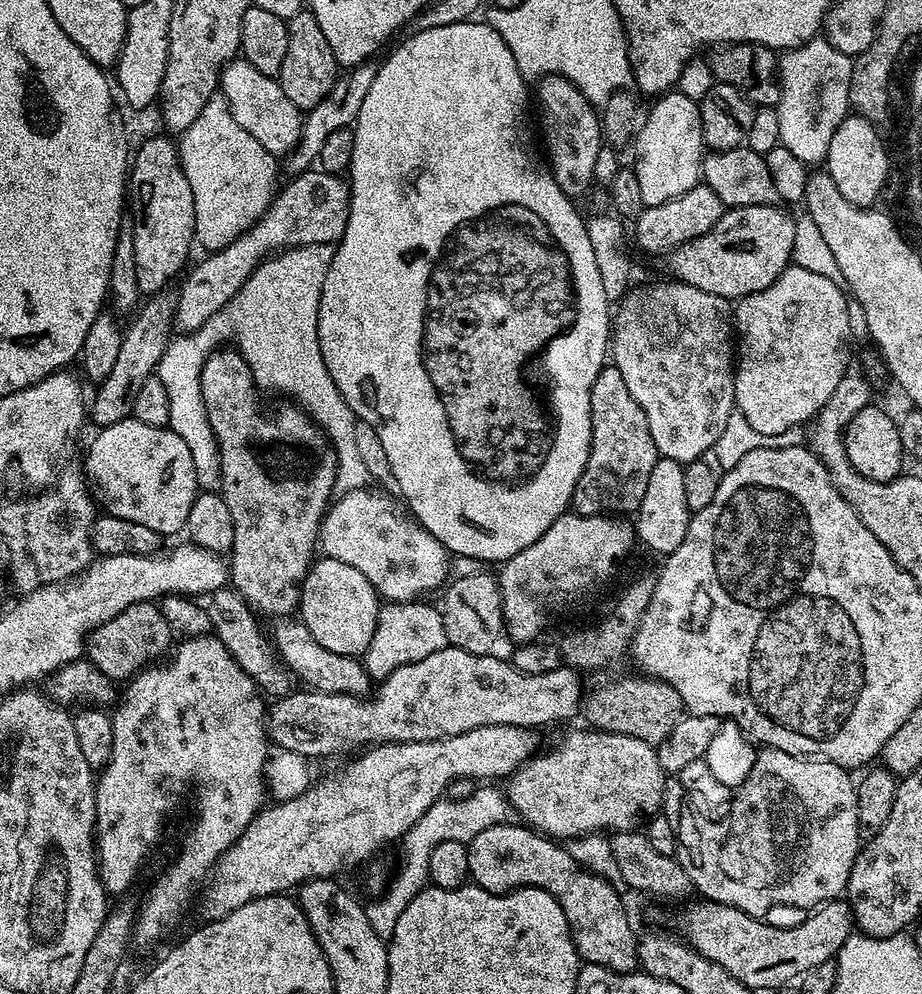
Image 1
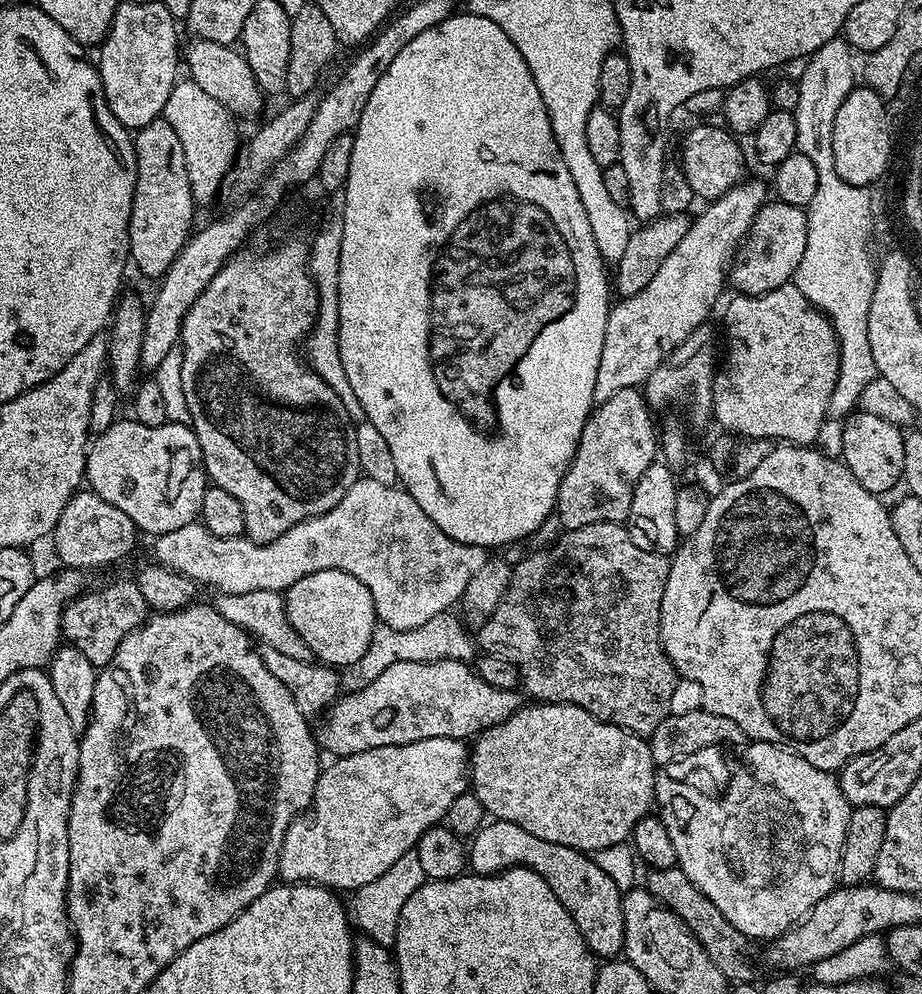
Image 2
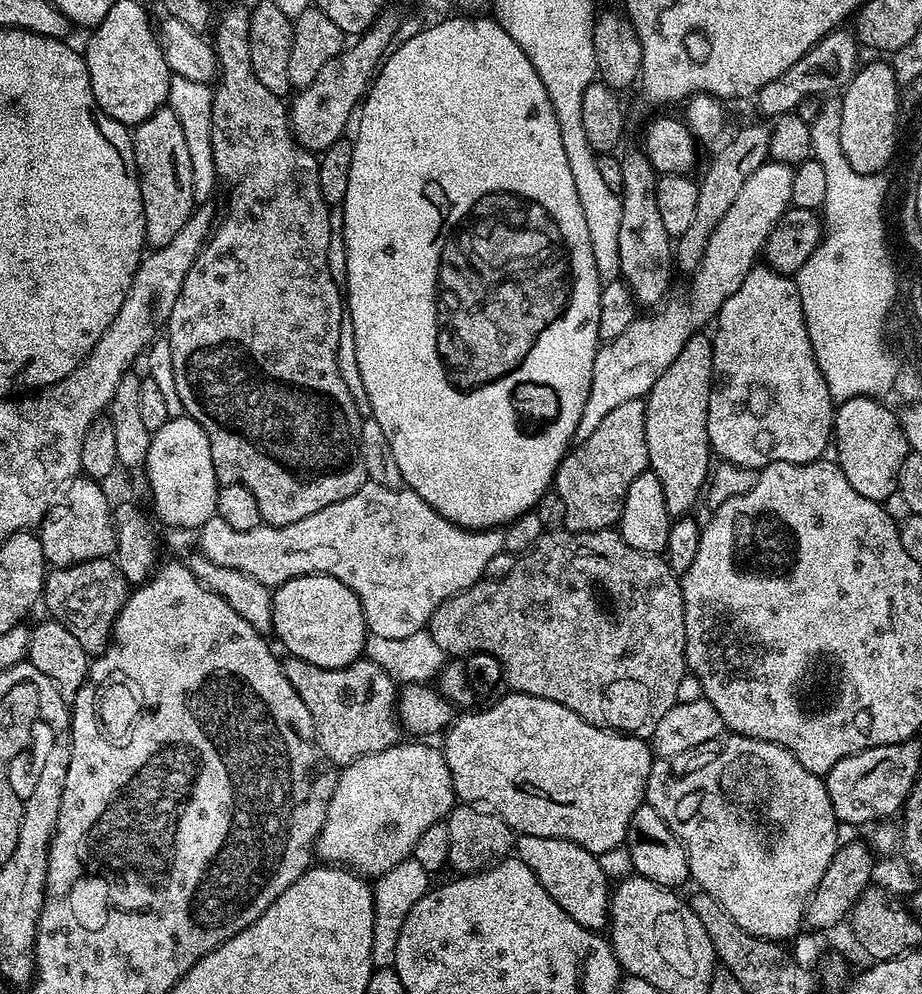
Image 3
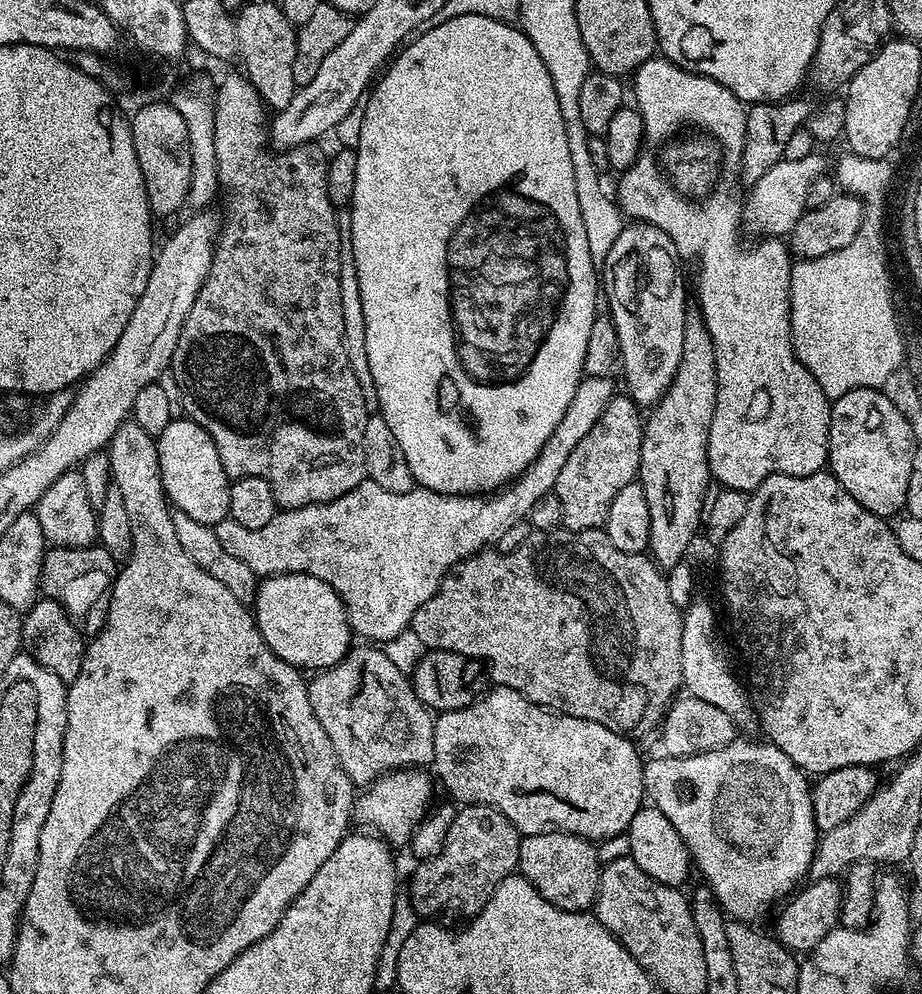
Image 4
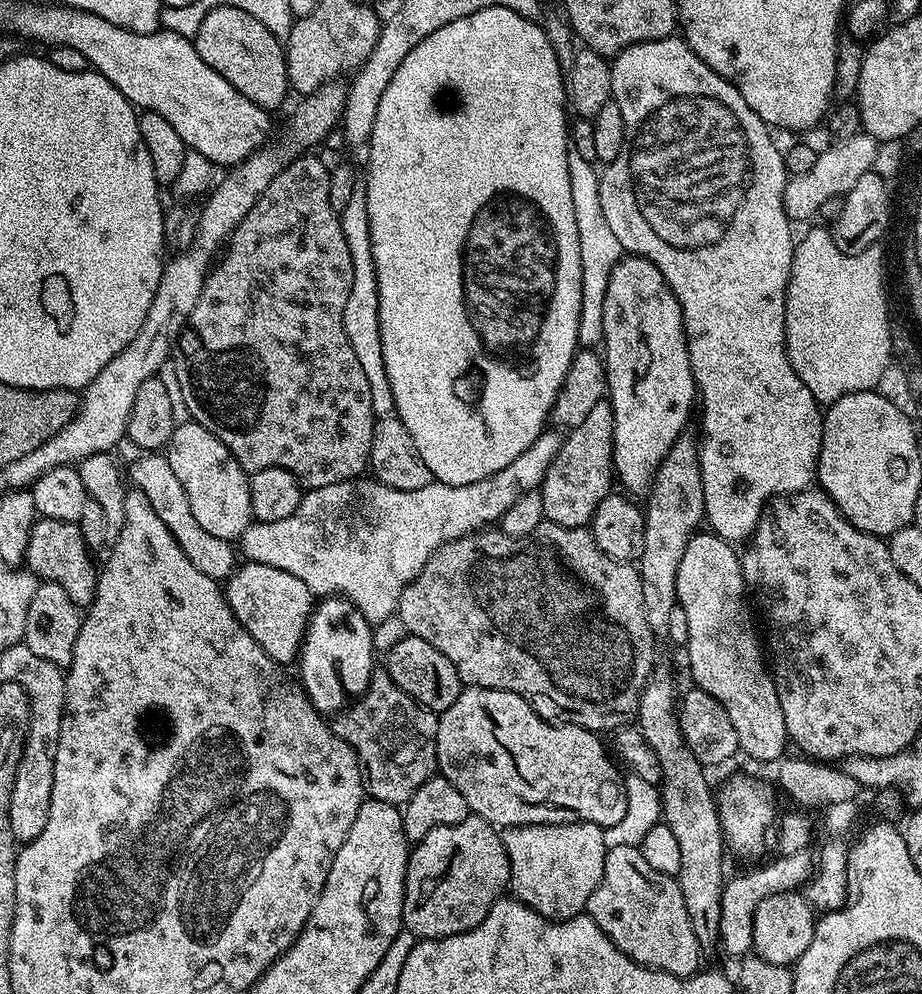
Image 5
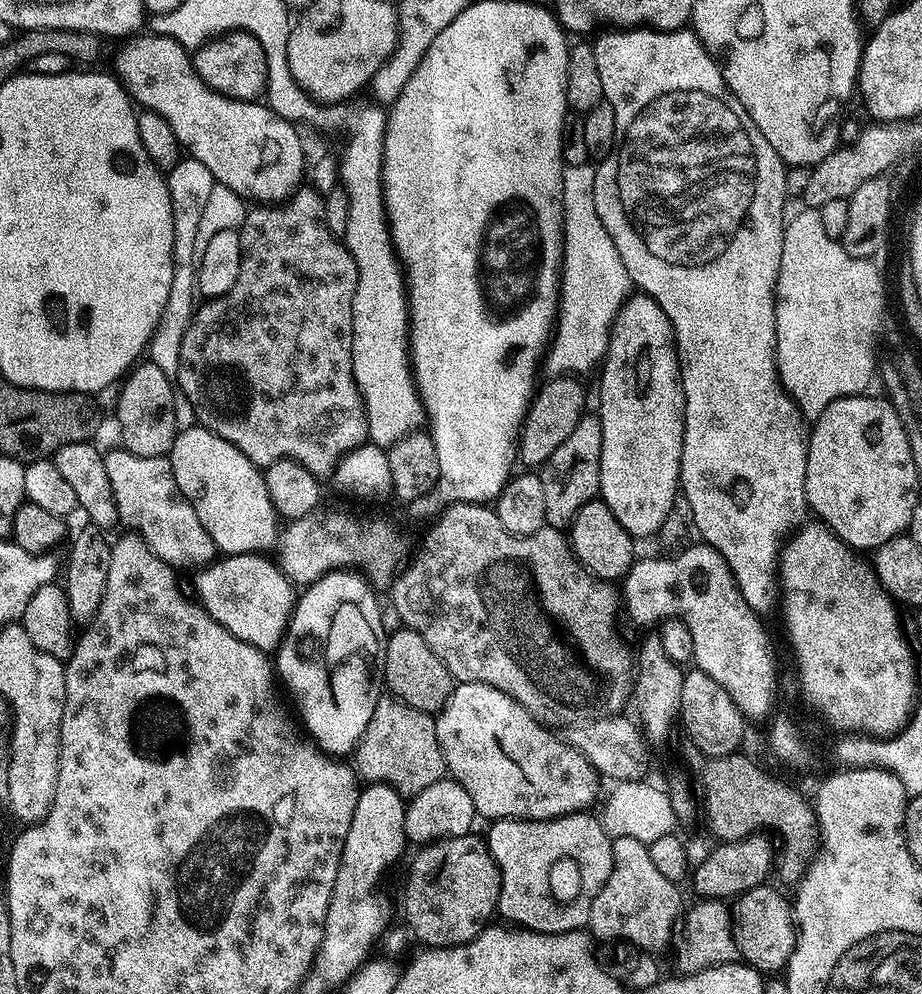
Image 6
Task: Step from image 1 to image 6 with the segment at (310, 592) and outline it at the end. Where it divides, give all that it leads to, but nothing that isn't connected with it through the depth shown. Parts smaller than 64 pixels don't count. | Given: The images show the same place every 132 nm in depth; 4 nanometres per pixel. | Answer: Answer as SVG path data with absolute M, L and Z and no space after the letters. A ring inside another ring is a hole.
M247 552L241 556L231 554L223 558L217 558L211 564L201 567L195 573L196 596L198 604L214 622L221 624L234 638L238 638L243 644L249 644L259 648L261 652L268 654L280 645L280 639L284 637L284 630L288 624L288 618L294 607L294 585L275 563L268 561L264 554Z

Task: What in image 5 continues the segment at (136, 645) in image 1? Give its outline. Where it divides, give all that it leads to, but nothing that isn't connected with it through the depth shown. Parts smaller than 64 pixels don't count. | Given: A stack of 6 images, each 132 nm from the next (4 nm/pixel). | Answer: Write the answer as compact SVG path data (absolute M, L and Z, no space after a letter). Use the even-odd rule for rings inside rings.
M54 518L37 519L36 525L30 530L30 546L26 546L27 571L45 584L57 584L66 590L70 602L84 610L92 603L96 593L97 565L92 565L88 544L82 538L79 523L58 522Z

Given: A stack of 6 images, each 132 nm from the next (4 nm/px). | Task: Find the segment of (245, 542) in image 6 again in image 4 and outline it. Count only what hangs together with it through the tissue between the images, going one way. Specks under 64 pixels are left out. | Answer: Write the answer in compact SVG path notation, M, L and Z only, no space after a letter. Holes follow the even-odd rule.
M173 418L170 426L162 430L162 434L156 441L158 458L160 459L160 477L164 483L164 494L168 498L172 508L182 510L182 514L190 514L194 522L211 524L229 519L228 507L230 506L230 490L228 485L230 477L226 470L222 470L222 458L218 458L218 450L206 430L198 426L193 420L187 418Z

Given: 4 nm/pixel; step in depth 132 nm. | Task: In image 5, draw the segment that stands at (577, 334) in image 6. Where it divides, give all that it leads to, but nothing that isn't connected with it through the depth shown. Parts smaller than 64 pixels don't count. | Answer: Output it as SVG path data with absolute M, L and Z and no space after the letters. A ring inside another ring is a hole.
M569 151L568 169L570 170L570 194L574 198L574 218L578 222L578 242L582 258L582 310L578 334L580 344L596 346L603 341L602 306L608 279L612 267L621 260L622 249L618 238L610 231L606 222L606 214L602 214L602 198L600 197L600 177L595 163L586 162L576 152Z

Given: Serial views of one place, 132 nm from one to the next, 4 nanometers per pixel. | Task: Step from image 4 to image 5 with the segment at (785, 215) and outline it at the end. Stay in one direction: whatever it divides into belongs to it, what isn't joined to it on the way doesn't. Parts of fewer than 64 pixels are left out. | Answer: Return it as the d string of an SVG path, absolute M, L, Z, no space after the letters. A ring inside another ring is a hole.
M863 130L849 140L836 142L833 148L821 151L811 170L806 170L806 174L801 176L791 177L784 188L784 213L787 214L789 221L797 222L796 220L815 217L820 211L822 202L827 202L835 196L847 196L854 182L862 178L862 174L873 171L877 151L878 141Z

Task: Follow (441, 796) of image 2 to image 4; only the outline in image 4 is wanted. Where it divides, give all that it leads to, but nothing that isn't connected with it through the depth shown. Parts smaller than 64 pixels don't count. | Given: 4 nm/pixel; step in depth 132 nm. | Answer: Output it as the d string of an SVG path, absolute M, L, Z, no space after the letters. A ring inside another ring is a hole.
M416 766L398 768L380 776L372 784L363 789L364 792L355 797L354 820L360 824L369 824L375 835L383 838L389 845L407 845L411 841L414 830L420 821L428 815L432 800L432 780L427 776L427 771Z

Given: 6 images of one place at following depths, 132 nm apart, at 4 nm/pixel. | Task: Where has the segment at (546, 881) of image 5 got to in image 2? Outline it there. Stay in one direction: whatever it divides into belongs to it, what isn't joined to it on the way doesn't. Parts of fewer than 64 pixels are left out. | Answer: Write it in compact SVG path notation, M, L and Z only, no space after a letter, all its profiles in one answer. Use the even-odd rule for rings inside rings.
M493 819L477 830L467 845L468 868L478 876L497 876L508 868L529 868L554 890L554 898L566 906L574 926L597 958L616 958L624 950L624 901L618 886L596 865L589 853L558 842L542 842L535 834L514 826L514 822Z

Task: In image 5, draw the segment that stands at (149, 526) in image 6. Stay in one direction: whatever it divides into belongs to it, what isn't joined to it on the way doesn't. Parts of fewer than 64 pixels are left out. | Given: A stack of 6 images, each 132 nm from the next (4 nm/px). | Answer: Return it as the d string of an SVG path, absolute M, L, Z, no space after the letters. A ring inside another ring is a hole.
M144 454L139 458L141 460L136 460L132 464L131 483L133 480L136 483L133 485L138 491L146 494L150 506L154 508L154 514L158 514L158 518L162 518L170 534L174 534L178 546L182 548L182 554L186 554L186 558L190 558L190 562L194 562L194 566L198 566L198 570L202 570L202 574L206 574L211 580L227 581L238 567L238 556L233 545L222 538L214 538L214 534L206 534L206 530L202 530L202 525L195 520L194 514L190 514L186 490L182 490L182 482L178 482L167 455Z

